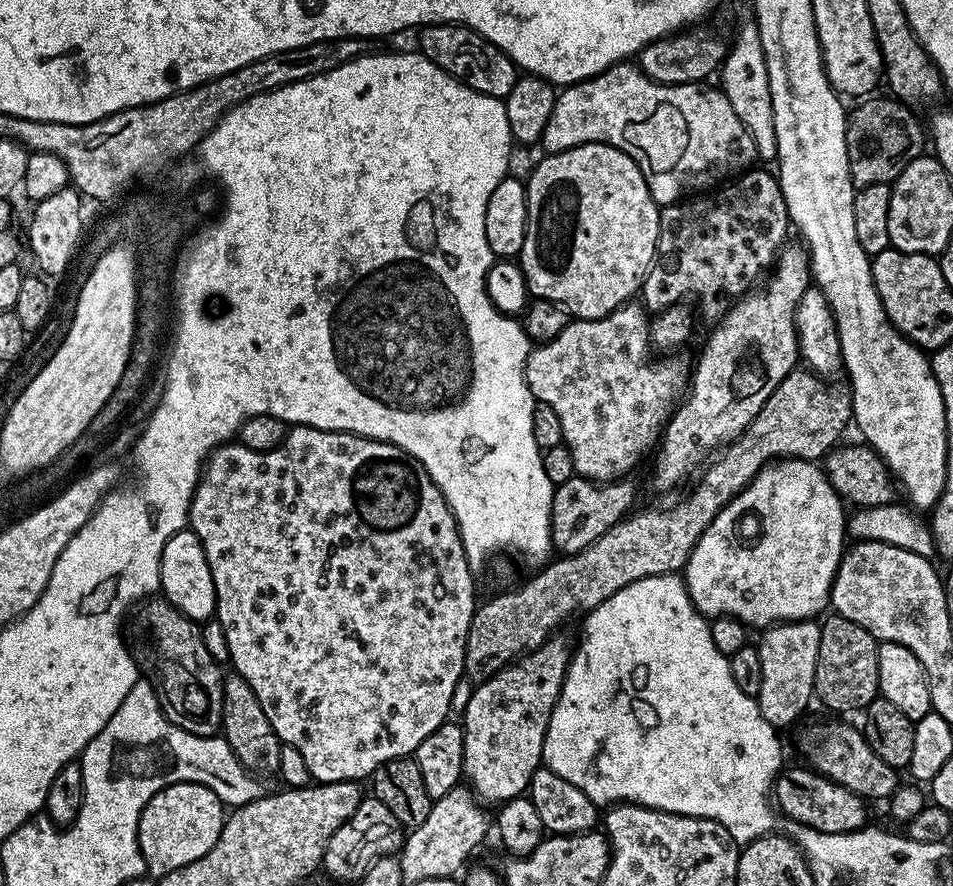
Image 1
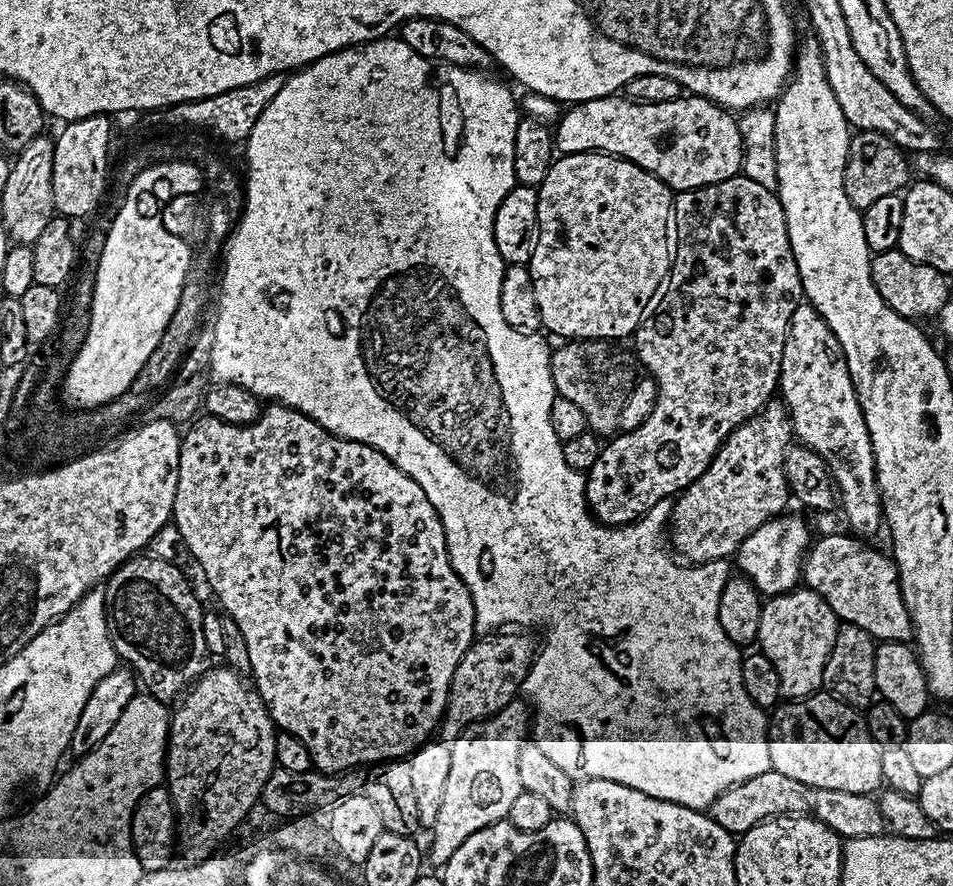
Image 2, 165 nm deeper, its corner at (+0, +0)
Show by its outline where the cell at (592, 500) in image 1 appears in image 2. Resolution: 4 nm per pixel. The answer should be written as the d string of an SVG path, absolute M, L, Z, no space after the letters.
M743 174L731 176L717 184L707 184L701 188L691 188L685 192L676 192L674 196L674 255L670 260L670 267L666 283L662 291L653 299L650 307L640 319L634 333L636 340L637 361L645 364L647 371L656 381L656 401L654 410L650 410L650 418L642 422L629 432L613 435L601 447L597 461L590 466L584 477L584 497L588 503L588 510L602 524L619 526L632 524L649 512L658 502L671 501L673 497L688 488L703 474L706 466L714 458L714 454L724 445L724 439L730 435L742 422L746 422L755 412L760 412L769 400L777 395L780 382L780 367L782 366L782 350L786 346L790 318L804 296L804 287L798 274L798 262L794 258L794 250L790 246L790 234L786 226L786 214L782 210L782 202L775 191L765 188L754 179Z

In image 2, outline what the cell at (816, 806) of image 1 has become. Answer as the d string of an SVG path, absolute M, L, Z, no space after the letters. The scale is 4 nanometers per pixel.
M770 770L766 774L758 774L746 782L736 784L733 788L727 788L712 804L710 815L726 831L743 834L764 820L772 820L776 816L804 814L809 808L810 789L805 784L794 778L786 778L786 774Z

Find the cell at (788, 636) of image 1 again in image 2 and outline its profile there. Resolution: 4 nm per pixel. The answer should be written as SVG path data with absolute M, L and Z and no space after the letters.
M797 586L791 592L764 600L762 622L758 626L758 648L770 662L774 662L774 670L778 670L781 697L795 702L821 691L826 658L834 646L837 627L834 610L830 610L826 601L807 586Z

